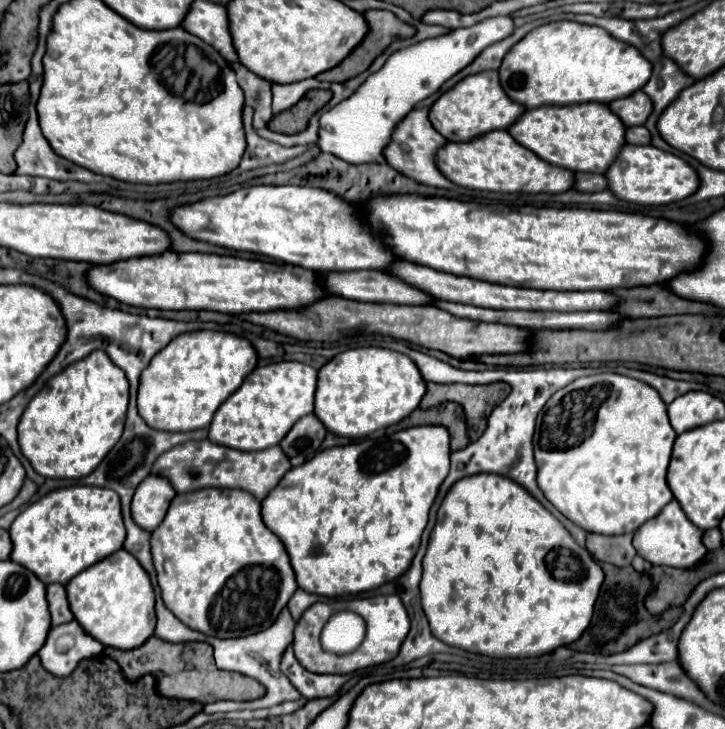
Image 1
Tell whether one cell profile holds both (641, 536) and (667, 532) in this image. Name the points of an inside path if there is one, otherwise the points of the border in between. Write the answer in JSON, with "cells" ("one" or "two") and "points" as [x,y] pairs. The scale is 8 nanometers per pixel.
{"cells":"one","points":[[654,539]]}

